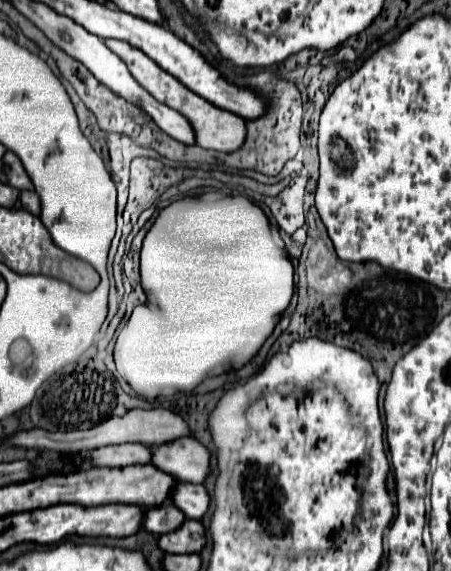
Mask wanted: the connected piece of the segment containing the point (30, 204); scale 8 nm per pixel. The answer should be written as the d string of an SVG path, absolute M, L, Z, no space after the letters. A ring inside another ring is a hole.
M21 191L21 203L23 203L23 209L27 209L31 215L41 213L41 201L35 191Z

